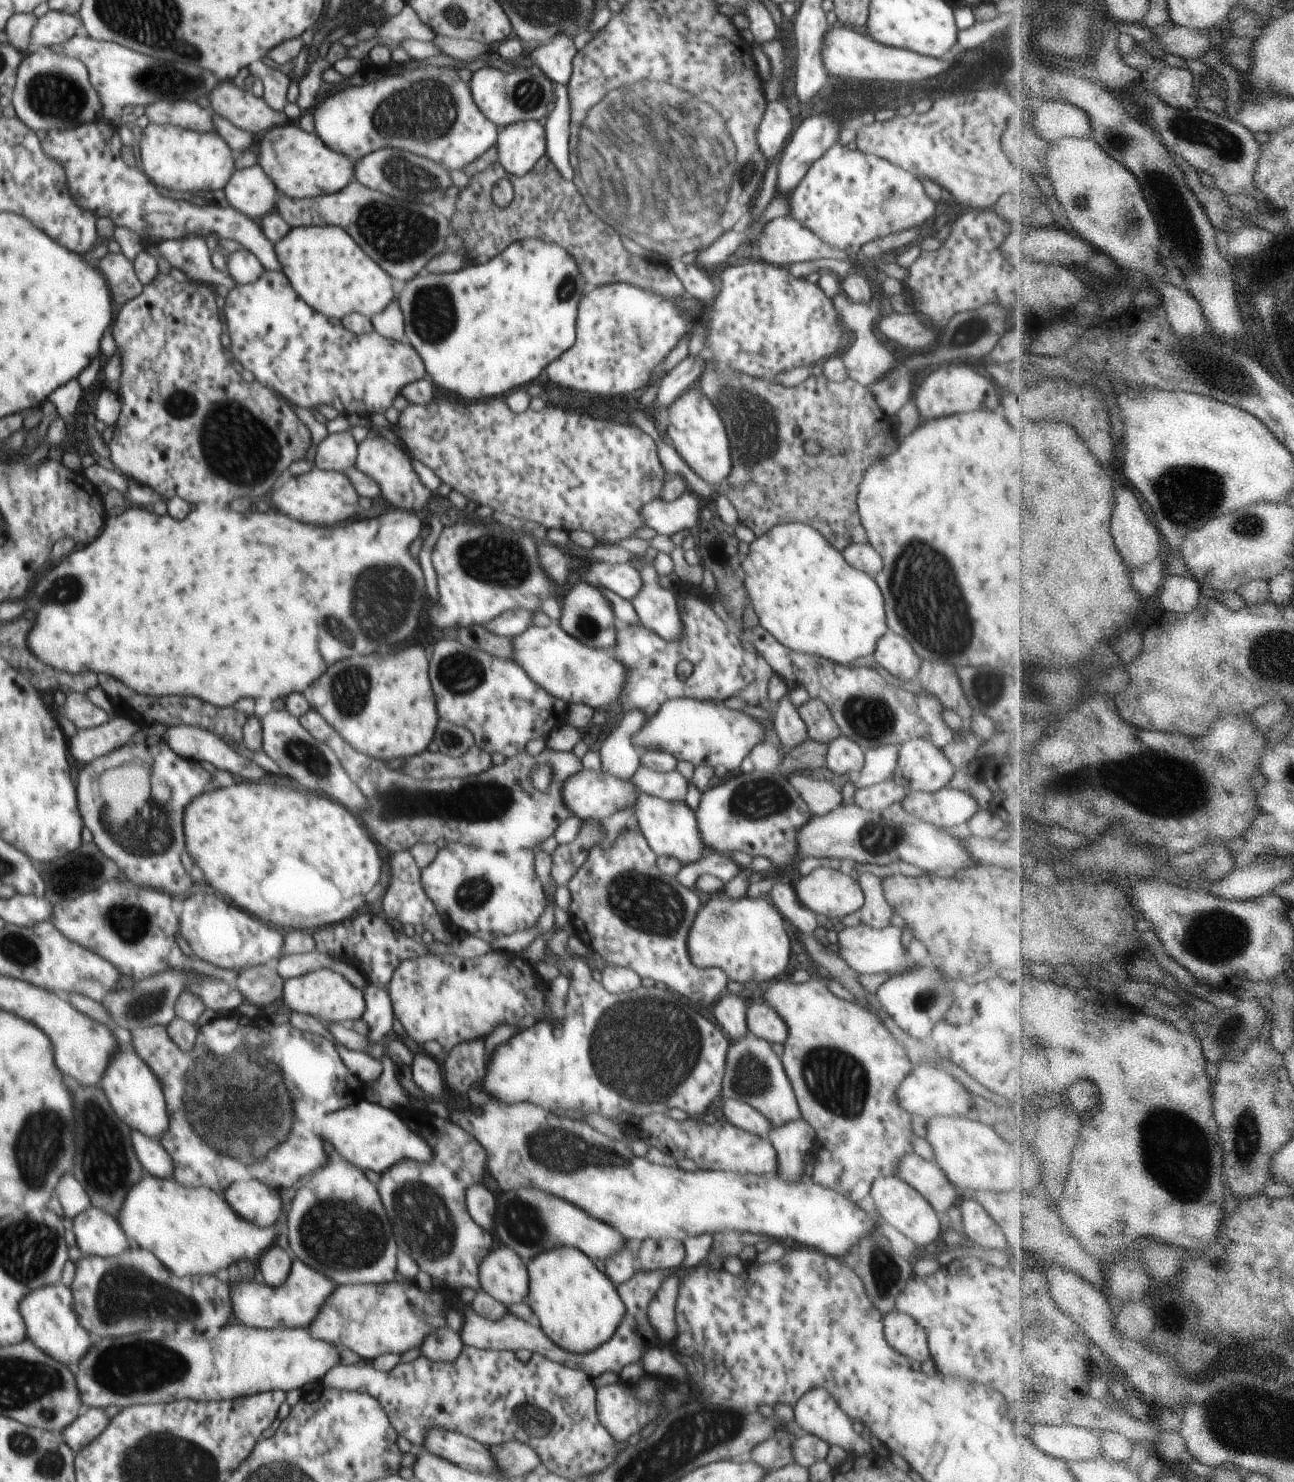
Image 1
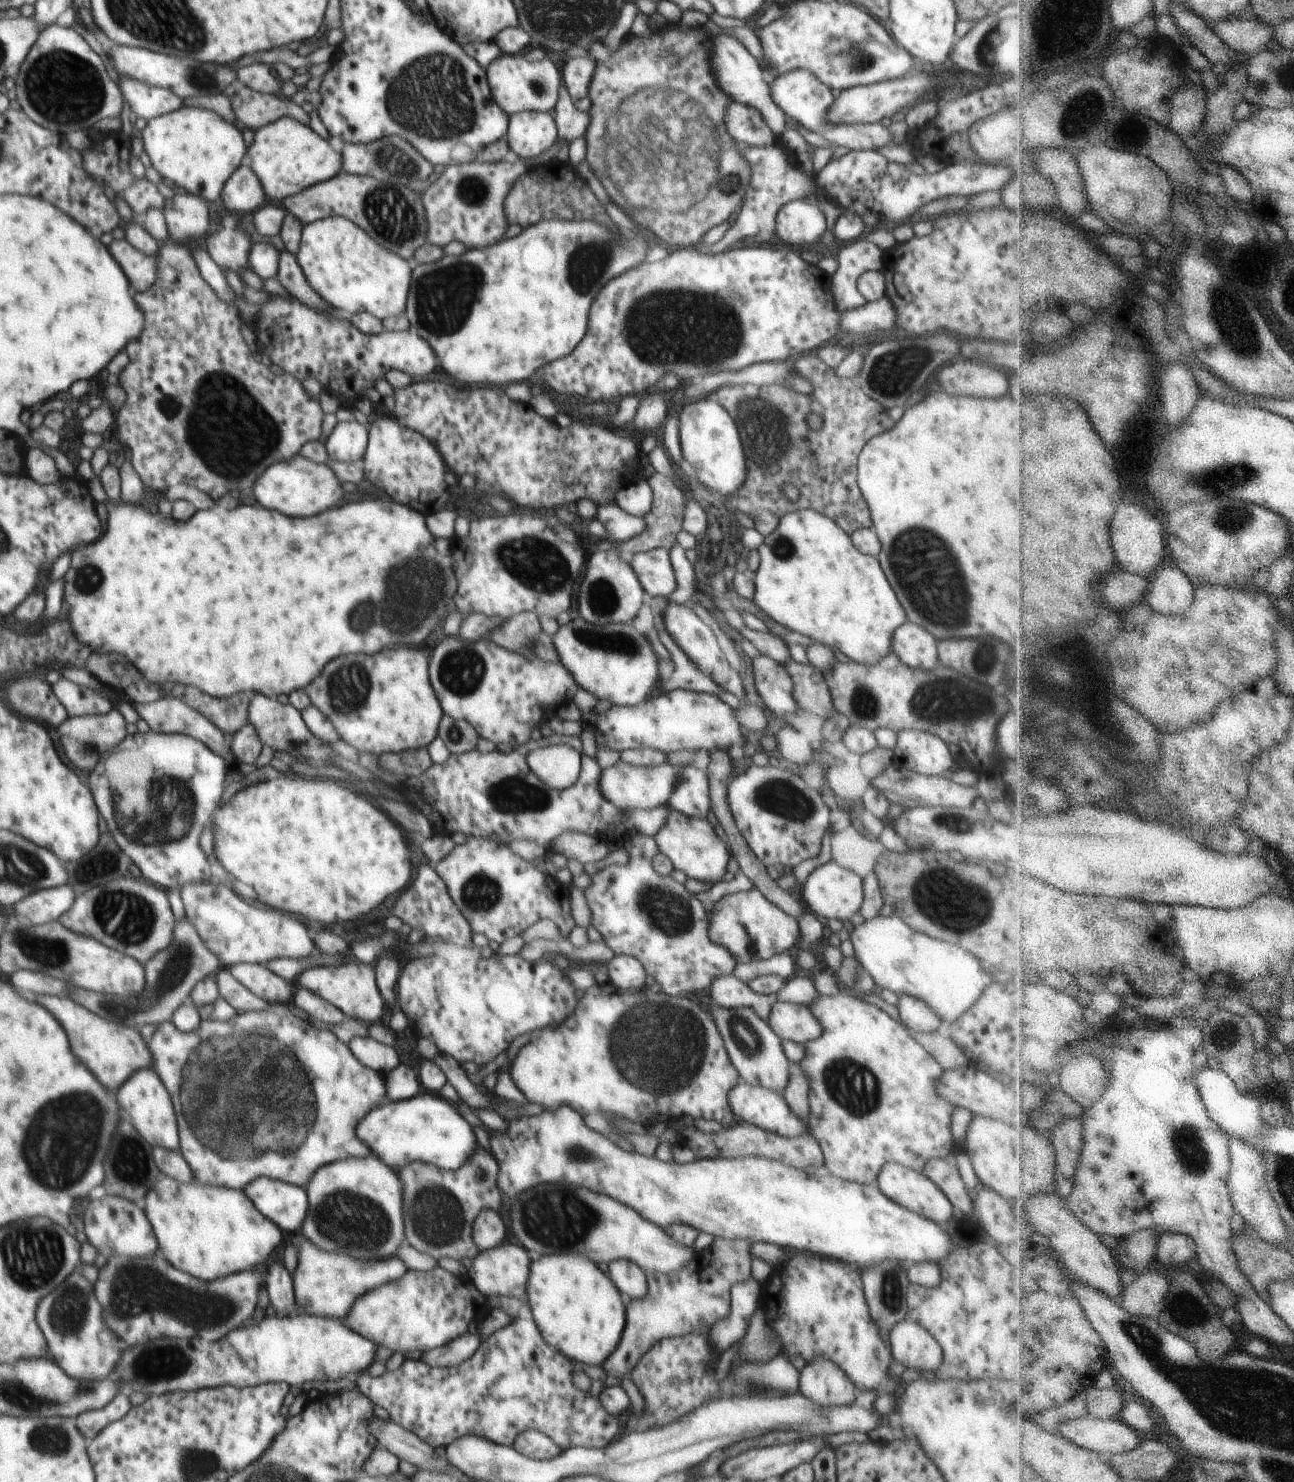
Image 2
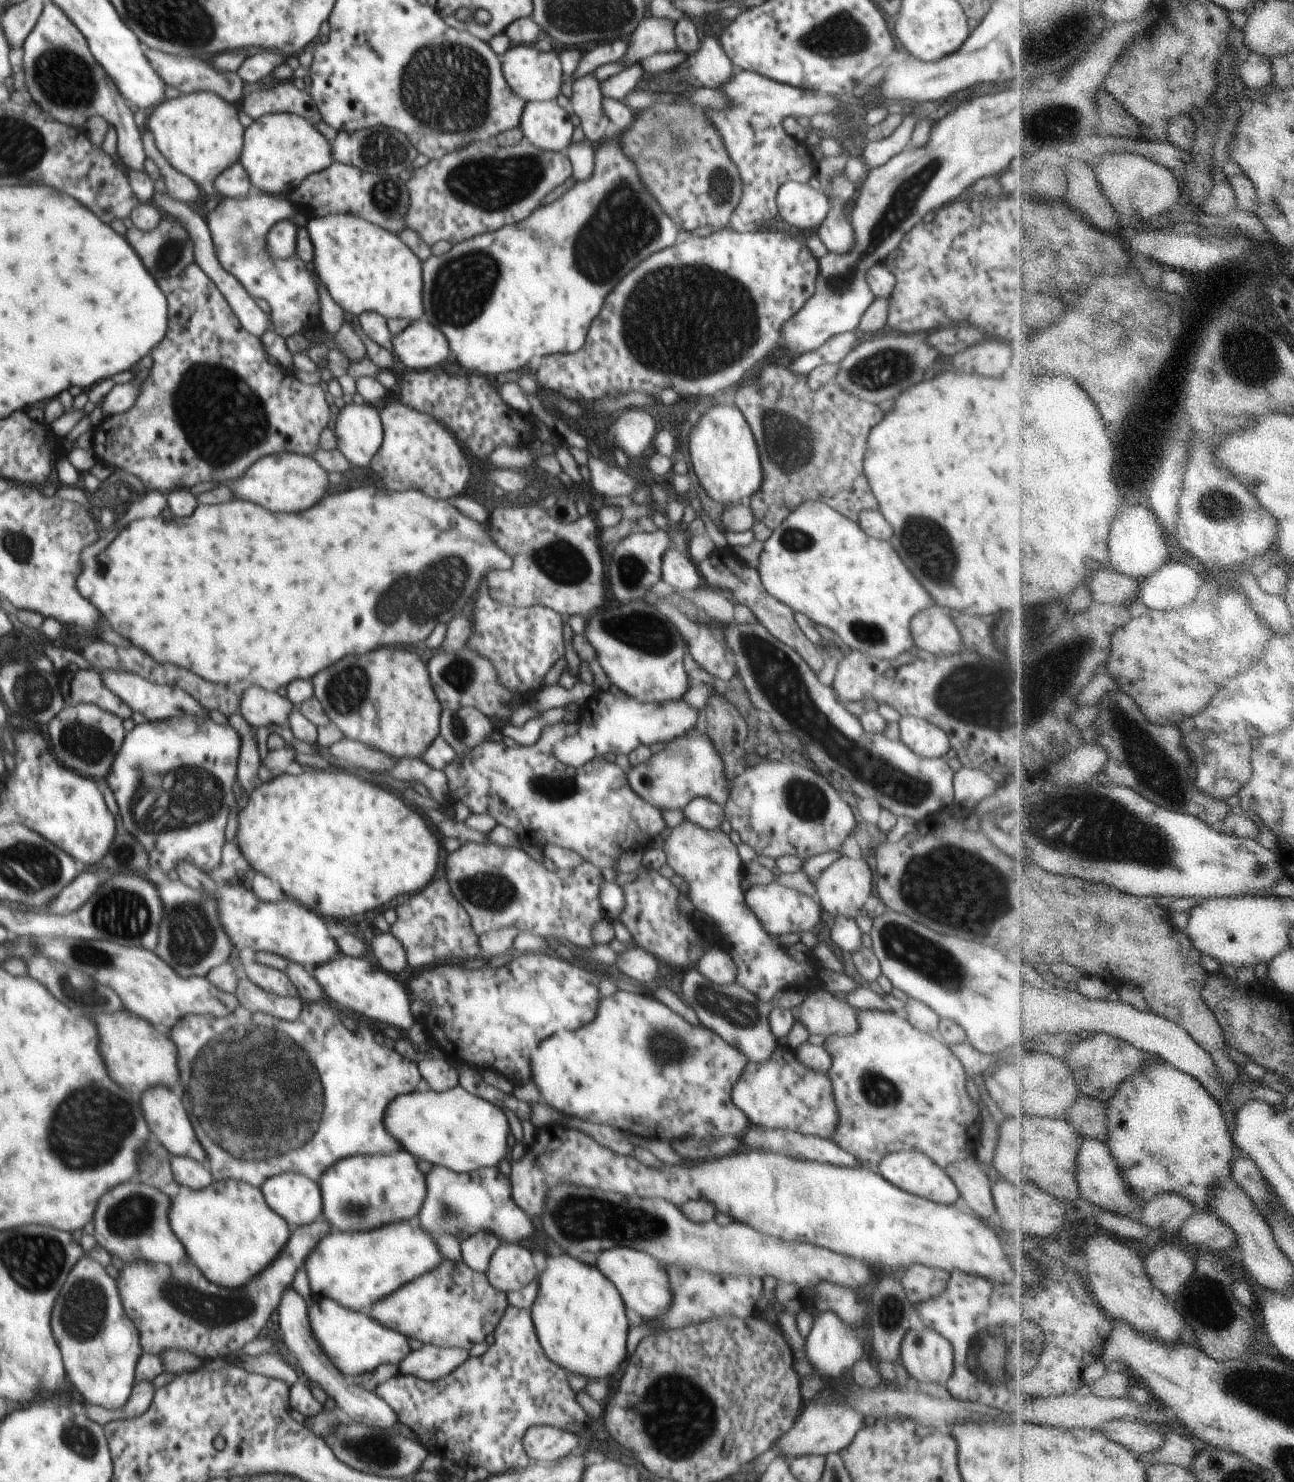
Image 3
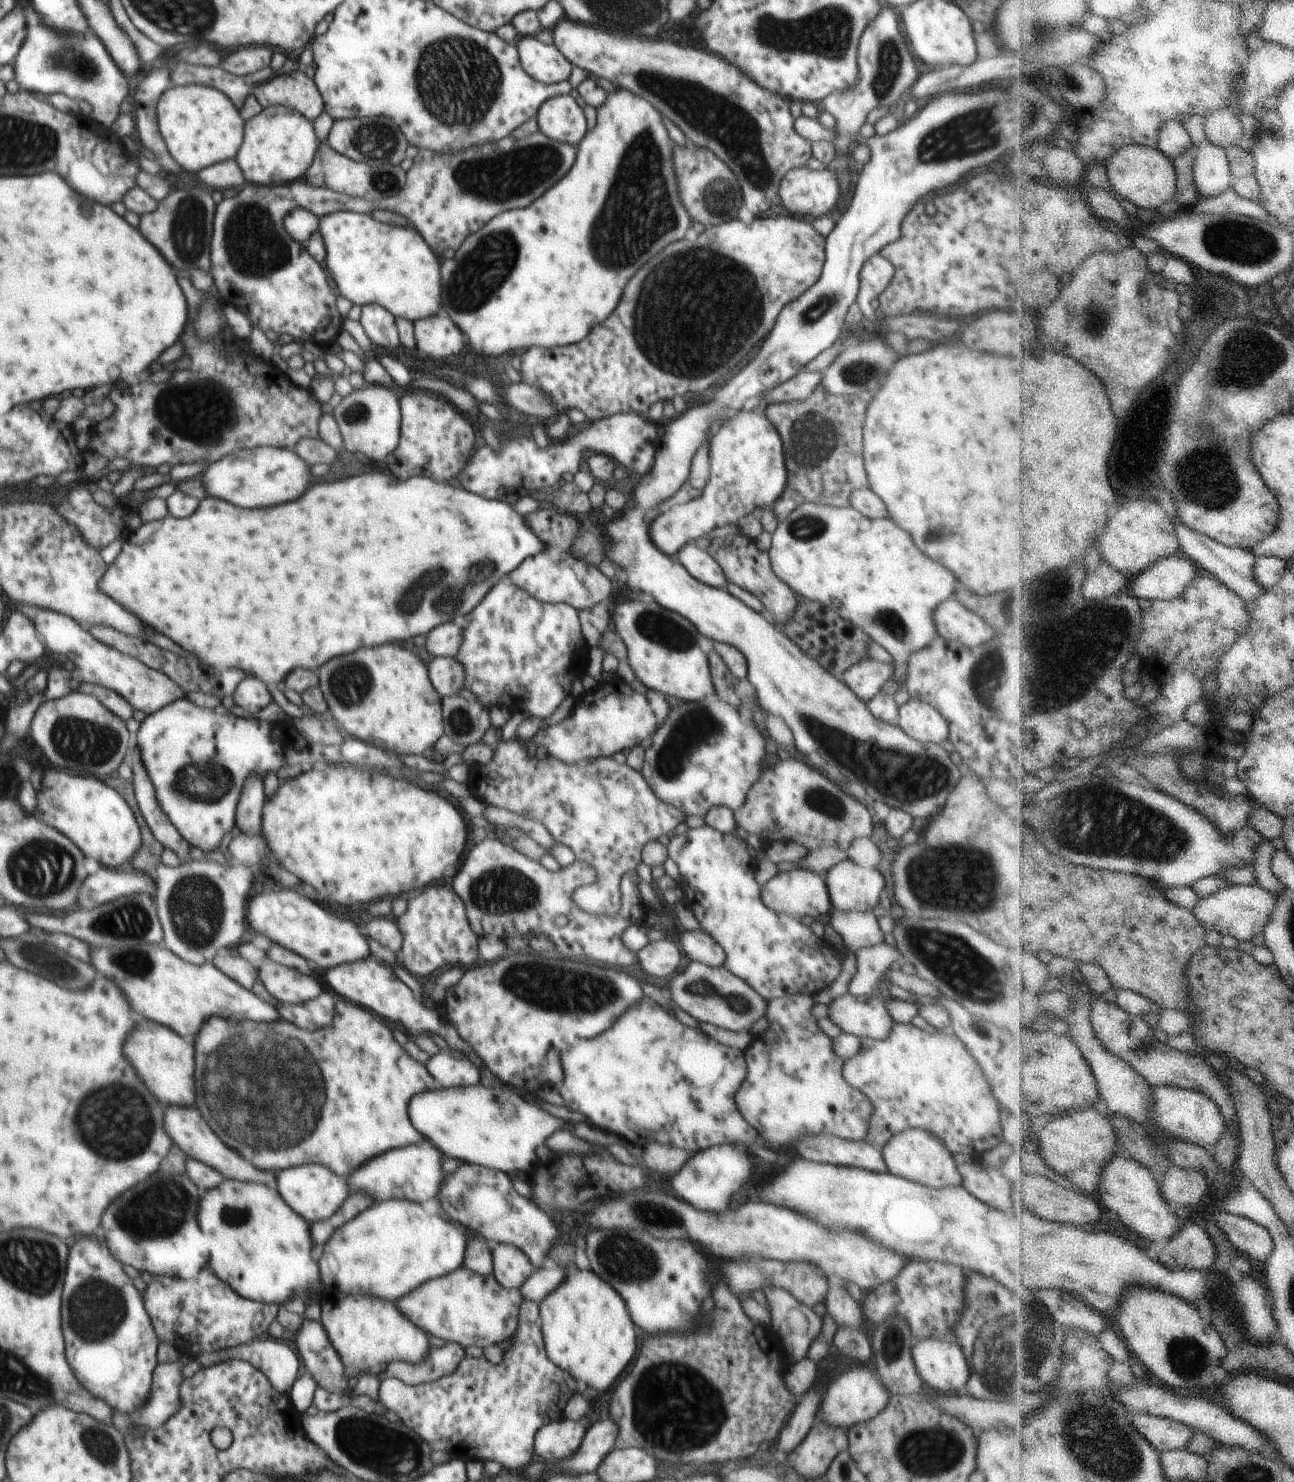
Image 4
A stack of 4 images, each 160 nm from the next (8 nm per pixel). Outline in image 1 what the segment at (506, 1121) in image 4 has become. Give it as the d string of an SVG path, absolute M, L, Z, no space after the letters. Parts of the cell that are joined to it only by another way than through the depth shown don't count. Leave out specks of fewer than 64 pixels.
M358 1102L354 1106L348 1106L322 1118L320 1136L326 1144L332 1144L344 1160L350 1160L350 1164L360 1166L364 1171L372 1170L380 1173L401 1161L432 1160L432 1152L426 1146L426 1142L418 1134L406 1132L402 1113L370 1102Z

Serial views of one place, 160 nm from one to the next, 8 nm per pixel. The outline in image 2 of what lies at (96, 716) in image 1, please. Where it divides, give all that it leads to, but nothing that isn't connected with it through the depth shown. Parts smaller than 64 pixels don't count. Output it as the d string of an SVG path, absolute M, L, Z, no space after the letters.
M64 677L51 687L54 696L68 711L68 717L104 715L114 709L111 700L101 696L100 692L78 686Z

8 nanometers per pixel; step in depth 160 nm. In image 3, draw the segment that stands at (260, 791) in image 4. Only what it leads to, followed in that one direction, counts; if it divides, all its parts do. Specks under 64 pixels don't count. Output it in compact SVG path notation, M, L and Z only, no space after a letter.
M234 713L228 718L228 723L237 730L240 737L239 757L237 762L237 781L241 790L250 792L259 784L258 767L261 765L258 753L256 729L241 715Z

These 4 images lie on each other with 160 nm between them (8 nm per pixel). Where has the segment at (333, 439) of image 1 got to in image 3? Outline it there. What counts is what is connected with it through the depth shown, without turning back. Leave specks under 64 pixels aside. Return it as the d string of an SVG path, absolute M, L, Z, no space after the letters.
M370 404L346 405L339 411L334 433L336 449L355 468L368 466L383 441L381 414Z

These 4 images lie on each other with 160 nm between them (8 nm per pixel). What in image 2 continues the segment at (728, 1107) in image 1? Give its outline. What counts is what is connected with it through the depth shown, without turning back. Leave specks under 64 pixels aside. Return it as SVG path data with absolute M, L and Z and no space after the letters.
M740 1081L740 1083L730 1090L729 1106L736 1121L743 1121L751 1126L756 1126L761 1130L779 1135L780 1137L798 1137L811 1132L808 1121L802 1123L797 1115L790 1111L789 1104L785 1102L783 1093L764 1089L759 1085L750 1085Z

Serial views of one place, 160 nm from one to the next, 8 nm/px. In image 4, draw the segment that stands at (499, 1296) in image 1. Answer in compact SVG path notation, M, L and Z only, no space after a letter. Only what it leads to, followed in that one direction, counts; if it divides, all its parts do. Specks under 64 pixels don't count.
M498 1243L491 1250L494 1278L507 1289L519 1289L533 1273L529 1258L514 1245Z

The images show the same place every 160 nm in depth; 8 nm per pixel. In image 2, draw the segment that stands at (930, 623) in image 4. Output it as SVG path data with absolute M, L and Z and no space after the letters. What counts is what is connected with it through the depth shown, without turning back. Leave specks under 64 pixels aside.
M799 509L786 514L771 534L765 536L757 550L760 564L752 575L756 587L753 600L756 606L788 631L832 646L845 660L862 665L876 664L892 652L894 630L908 623L908 616L902 608L902 602L890 588L880 560L856 550L850 536L846 530L842 530L842 526L838 526L838 522L818 511Z

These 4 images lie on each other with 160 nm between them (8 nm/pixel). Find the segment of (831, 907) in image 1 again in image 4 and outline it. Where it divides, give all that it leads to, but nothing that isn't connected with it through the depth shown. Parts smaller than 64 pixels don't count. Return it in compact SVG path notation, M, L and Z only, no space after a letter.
M844 859L827 870L825 883L833 910L836 911L872 911L880 902L884 890L884 877L876 868L863 867L852 859Z

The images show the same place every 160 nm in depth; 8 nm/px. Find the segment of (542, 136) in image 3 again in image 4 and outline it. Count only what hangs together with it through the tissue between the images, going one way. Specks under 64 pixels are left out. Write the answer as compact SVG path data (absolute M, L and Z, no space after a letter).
M570 94L549 98L534 118L539 132L558 142L577 146L587 133L583 109Z

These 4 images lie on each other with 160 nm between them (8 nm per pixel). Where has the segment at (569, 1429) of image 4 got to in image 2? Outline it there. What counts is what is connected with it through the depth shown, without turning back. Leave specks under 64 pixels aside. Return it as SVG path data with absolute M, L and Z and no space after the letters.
M523 1431L518 1434L511 1448L520 1455L536 1461L555 1458L562 1452L562 1448L554 1443L550 1436L537 1431Z

